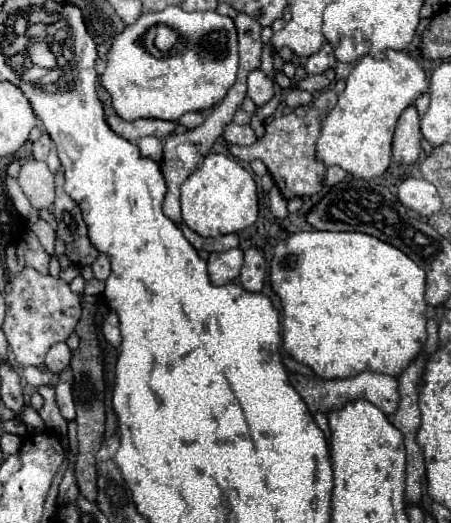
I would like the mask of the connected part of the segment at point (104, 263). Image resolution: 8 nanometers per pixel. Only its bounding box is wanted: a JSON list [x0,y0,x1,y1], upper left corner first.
[92,253,110,279]

